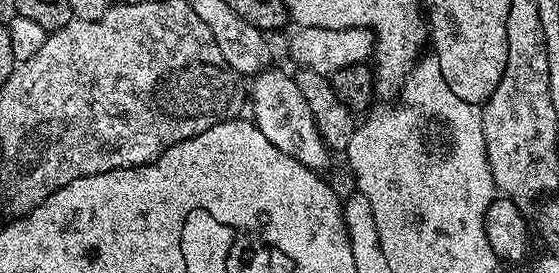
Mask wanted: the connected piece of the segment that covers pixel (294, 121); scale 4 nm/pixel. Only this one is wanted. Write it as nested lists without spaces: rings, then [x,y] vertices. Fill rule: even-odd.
[[[265,69],[251,76],[250,112],[258,129],[272,145],[282,149],[294,161],[302,161],[312,171],[323,172],[328,163],[330,149],[322,141],[318,133],[318,125],[314,125],[314,113],[310,113],[310,105],[306,105],[306,97],[298,90],[295,78],[284,71]]]

